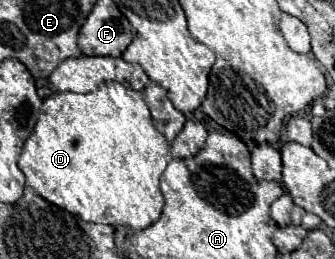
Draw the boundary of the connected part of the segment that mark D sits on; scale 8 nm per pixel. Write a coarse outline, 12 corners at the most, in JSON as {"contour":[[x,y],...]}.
{"contour":[[119,82],[45,98],[19,156],[43,200],[143,230],[169,142]]}

